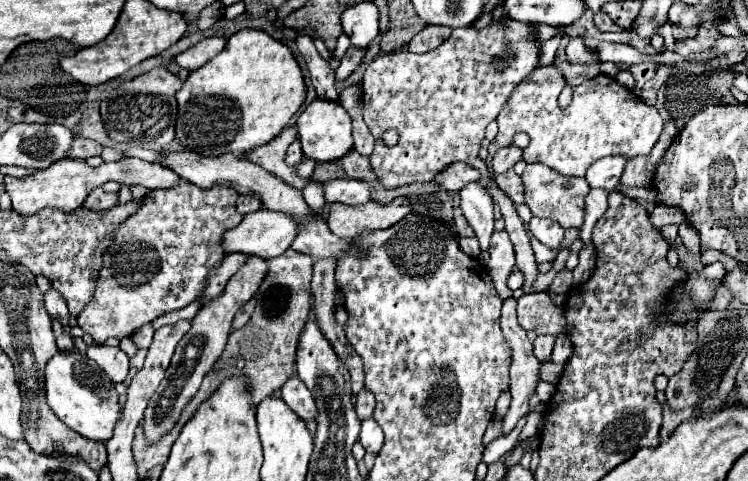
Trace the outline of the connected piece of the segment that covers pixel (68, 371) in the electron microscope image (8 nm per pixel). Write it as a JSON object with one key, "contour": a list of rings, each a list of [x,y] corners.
{"contour":[[[58,351],[46,365],[46,399],[52,411],[76,433],[86,439],[106,443],[114,435],[114,427],[122,417],[118,405],[118,393],[112,379],[92,363],[84,353],[62,353]]]}

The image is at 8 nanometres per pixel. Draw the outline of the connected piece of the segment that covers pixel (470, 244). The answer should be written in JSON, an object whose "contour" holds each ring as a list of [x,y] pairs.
{"contour":[[[472,237],[472,239],[460,239],[460,249],[466,253],[466,255],[470,255],[470,257],[474,257],[474,259],[478,259],[480,257],[480,245],[476,243],[476,239]]]}

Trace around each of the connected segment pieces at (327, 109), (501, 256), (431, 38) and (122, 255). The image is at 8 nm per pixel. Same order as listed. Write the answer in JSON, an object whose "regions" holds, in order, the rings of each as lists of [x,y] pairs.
{"regions":[[[[316,99],[298,117],[298,139],[302,143],[302,151],[308,159],[312,159],[316,163],[338,161],[344,155],[348,155],[350,149],[354,147],[350,115],[346,113],[346,109],[340,103]]],[[[494,231],[492,233],[492,245],[490,245],[490,261],[488,261],[488,273],[494,281],[494,287],[502,299],[510,299],[512,291],[506,285],[506,275],[512,271],[516,259],[512,251],[512,241],[508,239],[506,231]]],[[[428,25],[424,31],[420,31],[418,35],[412,37],[408,49],[412,53],[426,53],[430,49],[436,49],[446,37],[448,37],[450,29],[442,27],[442,25]]],[[[184,179],[170,189],[148,191],[144,203],[140,203],[140,209],[114,231],[112,243],[104,251],[104,263],[100,267],[96,291],[90,303],[78,315],[78,327],[84,329],[84,333],[88,333],[96,345],[102,345],[108,337],[130,337],[156,317],[174,309],[182,309],[198,299],[206,287],[210,269],[218,267],[226,255],[222,251],[222,235],[242,221],[242,215],[236,211],[236,199],[238,191],[232,187],[216,185],[210,189],[200,189]]]]}

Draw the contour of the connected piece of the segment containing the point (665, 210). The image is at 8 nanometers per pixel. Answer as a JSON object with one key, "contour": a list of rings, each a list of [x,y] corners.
{"contour":[[[656,205],[654,211],[650,213],[650,221],[652,221],[658,229],[664,227],[664,225],[668,225],[668,223],[680,225],[684,219],[686,219],[686,217],[684,217],[684,213],[682,213],[680,209],[676,209],[676,207],[666,207],[666,205]]]}

